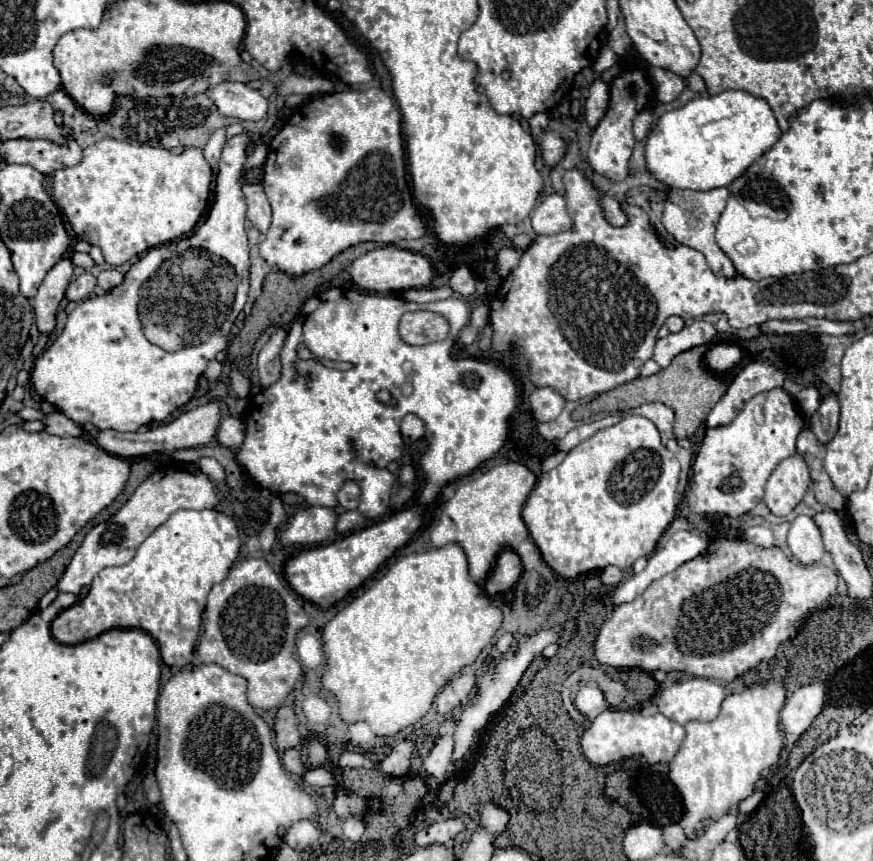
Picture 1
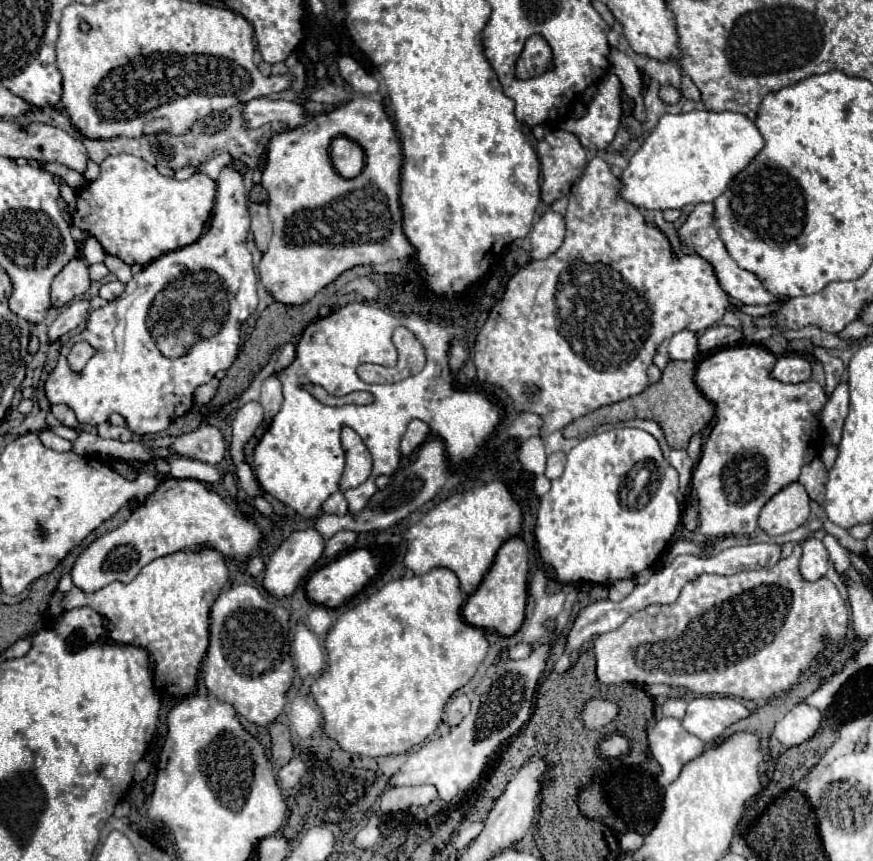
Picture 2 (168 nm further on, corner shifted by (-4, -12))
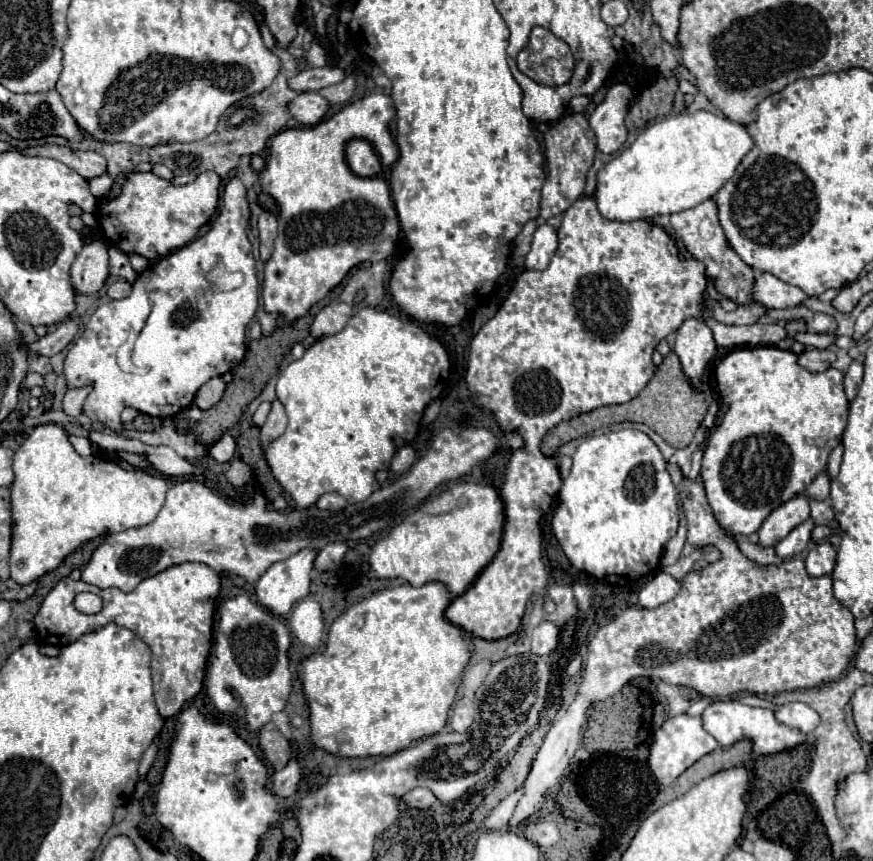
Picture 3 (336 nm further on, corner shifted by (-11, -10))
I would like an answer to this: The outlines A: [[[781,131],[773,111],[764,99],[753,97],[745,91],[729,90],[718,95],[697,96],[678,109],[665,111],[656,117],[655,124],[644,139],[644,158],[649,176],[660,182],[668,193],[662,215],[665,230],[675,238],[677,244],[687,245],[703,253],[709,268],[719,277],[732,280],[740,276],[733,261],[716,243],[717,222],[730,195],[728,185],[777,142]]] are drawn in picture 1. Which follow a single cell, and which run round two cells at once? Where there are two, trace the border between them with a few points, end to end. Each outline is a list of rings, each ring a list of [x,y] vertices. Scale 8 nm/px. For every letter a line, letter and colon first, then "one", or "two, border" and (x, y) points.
A: two, border (727, 187), (719, 186), (709, 190), (692, 190), (689, 188), (671, 188), (667, 190)

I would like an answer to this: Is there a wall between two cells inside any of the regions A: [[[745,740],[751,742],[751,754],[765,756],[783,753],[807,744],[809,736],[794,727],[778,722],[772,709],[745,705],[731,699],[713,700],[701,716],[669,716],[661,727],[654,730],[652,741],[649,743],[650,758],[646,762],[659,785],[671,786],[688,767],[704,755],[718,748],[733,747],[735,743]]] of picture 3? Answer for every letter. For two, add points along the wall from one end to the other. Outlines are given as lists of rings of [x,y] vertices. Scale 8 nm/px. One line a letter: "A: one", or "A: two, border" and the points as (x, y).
A: two, border (701, 716), (703, 728), (721, 747)

